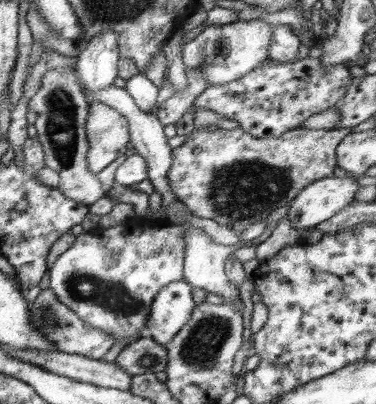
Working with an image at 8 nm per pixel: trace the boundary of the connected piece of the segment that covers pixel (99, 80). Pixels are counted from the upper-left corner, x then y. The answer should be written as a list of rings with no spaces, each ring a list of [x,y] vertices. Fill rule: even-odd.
[[[105,31],[84,43],[77,55],[76,67],[79,83],[86,92],[97,92],[114,83],[118,77],[118,34]]]

